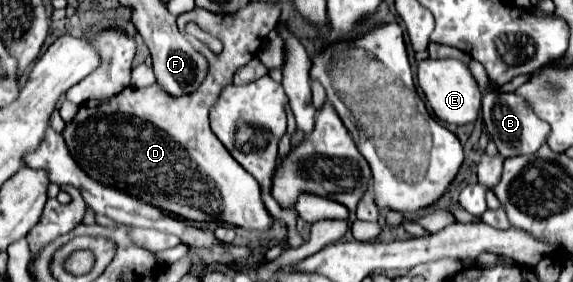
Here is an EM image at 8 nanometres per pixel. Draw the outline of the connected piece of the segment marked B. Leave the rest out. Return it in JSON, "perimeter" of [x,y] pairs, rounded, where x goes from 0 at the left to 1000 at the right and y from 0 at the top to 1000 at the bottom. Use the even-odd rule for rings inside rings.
{"perimeter":[[[867,319],[846,333],[843,348],[843,433],[850,447],[850,468],[857,475],[860,504],[867,511],[867,532],[878,560],[895,560],[906,546],[934,546],[941,518],[955,504],[955,475],[962,468],[958,440],[934,411],[934,397],[923,383],[923,369],[902,340],[902,333],[871,333]]]}

